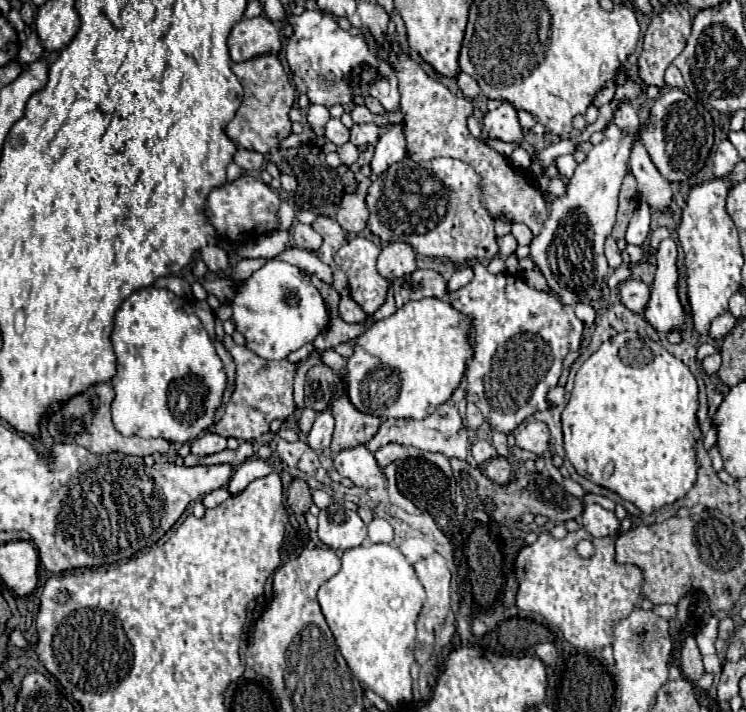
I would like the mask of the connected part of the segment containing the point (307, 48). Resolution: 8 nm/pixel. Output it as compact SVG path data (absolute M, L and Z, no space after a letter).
M305 10L301 16L291 16L289 22L293 36L287 42L285 56L297 90L307 94L313 104L331 108L333 104L349 104L355 96L373 96L387 112L397 110L399 90L395 70L387 60L379 58L377 46L373 42L369 44L367 36L351 36L339 28L333 16L319 10Z

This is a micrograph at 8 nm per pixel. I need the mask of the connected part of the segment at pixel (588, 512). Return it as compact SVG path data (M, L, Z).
M585 504L583 528L591 536L617 536L621 522L615 512L609 512L599 504Z

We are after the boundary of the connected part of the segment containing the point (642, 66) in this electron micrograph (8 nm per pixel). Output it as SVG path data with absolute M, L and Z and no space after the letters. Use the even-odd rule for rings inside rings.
M667 4L663 8L663 12L655 14L649 22L649 28L645 32L645 42L643 42L643 52L639 56L639 80L641 84L645 86L657 86L659 90L665 90L667 88L667 82L665 82L665 70L667 66L683 52L685 48L685 40L691 32L691 18L689 18L689 12L685 6L681 4Z

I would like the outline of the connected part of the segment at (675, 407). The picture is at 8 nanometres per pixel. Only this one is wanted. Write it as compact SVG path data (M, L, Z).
M623 332L607 340L577 370L571 400L561 414L565 452L573 468L587 480L609 488L623 500L651 514L665 504L681 500L695 484L695 428L699 410L699 388L691 370L653 340L641 340L637 332Z

